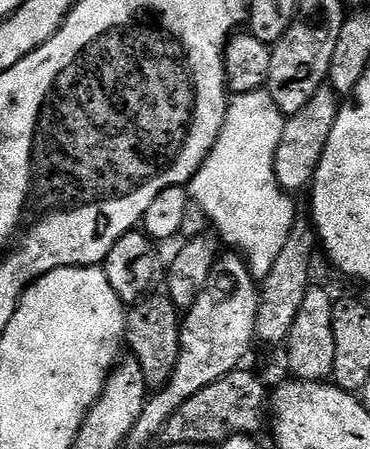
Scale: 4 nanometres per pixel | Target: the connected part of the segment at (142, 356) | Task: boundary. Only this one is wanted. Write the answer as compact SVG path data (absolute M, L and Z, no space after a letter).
M151 293L127 310L124 343L128 351L130 347L129 354L140 365L147 388L161 389L172 377L182 352L181 336L180 308L165 293Z

